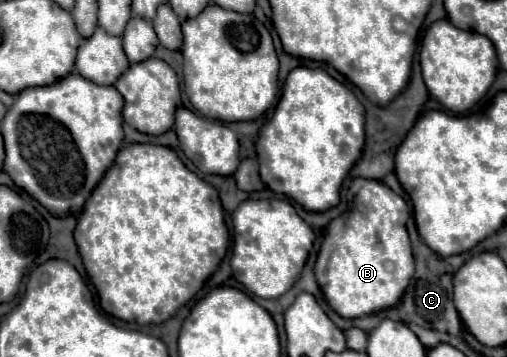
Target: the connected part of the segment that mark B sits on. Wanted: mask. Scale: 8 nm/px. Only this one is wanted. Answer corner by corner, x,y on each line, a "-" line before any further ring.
355,178
351,184
357,190
351,212
327,226
315,276
327,304
343,318
359,318
395,306
413,276
413,254
405,228
407,202
379,180

